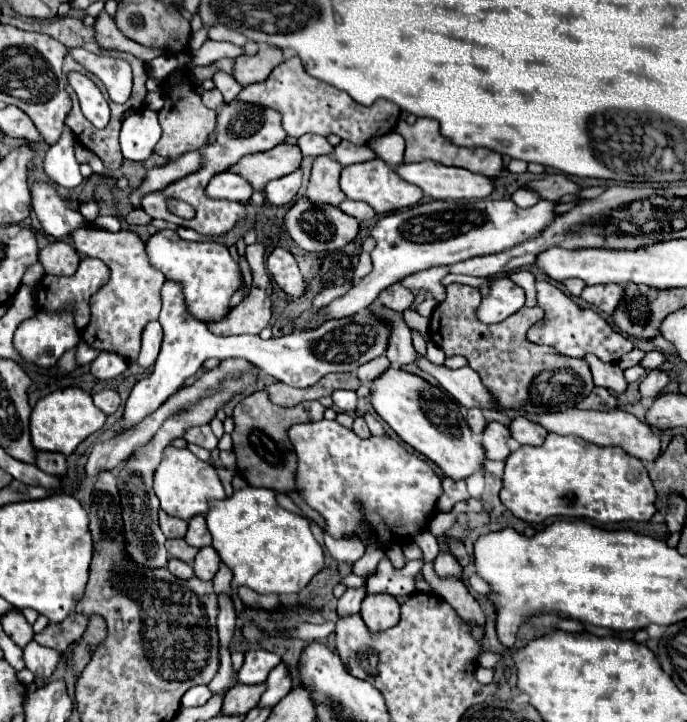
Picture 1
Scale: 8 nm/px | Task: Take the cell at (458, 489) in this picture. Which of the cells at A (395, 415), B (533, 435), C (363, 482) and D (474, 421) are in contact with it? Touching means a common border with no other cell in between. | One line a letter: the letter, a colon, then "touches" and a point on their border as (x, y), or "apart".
A: touches (454, 479)
B: apart
C: touches (441, 492)
D: apart

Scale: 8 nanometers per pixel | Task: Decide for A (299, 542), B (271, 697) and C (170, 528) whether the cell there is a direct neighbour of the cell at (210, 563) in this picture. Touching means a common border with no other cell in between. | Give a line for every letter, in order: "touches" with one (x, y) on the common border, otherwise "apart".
A: touches (217, 552)
B: apart
C: apart

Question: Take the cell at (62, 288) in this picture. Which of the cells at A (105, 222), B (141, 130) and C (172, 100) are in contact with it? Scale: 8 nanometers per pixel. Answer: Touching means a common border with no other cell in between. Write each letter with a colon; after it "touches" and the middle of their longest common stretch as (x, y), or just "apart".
A: apart
B: apart
C: apart

